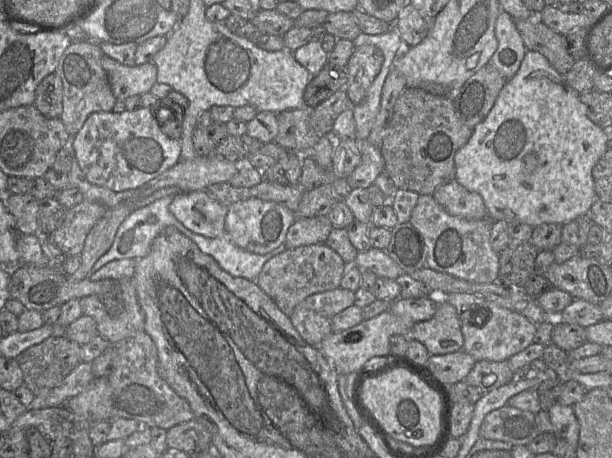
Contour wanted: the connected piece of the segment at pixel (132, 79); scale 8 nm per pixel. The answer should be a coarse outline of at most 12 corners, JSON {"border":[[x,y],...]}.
{"border":[[108,56],[101,65],[117,101],[149,93],[151,61],[127,66]]}

